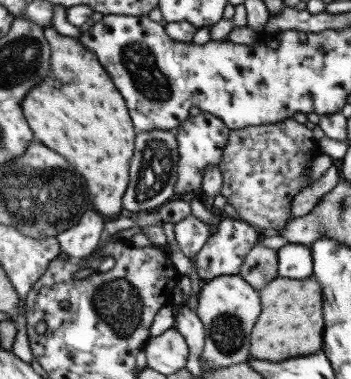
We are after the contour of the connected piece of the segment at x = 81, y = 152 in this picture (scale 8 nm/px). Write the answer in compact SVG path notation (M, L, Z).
M45 29L44 36L50 44L51 72L43 80L43 84L27 93L21 103L22 113L34 132L35 140L65 156L65 160L84 177L93 210L106 220L115 218L122 210L123 195L130 179L134 140L138 132L134 128L123 96L115 88L112 77L98 61L97 55L85 48L78 38L62 36L55 29Z

